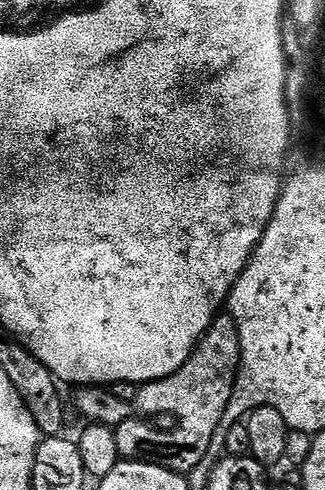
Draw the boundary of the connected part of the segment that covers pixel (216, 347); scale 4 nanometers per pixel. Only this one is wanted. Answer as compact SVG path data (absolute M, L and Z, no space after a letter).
M218 314L209 331L193 350L193 356L173 375L158 379L156 383L144 384L137 392L136 406L150 411L153 417L173 415L177 421L191 418L193 407L206 407L206 417L216 420L219 415L218 409L223 409L231 401L233 386L237 384L237 370L240 367L239 325L232 315Z

